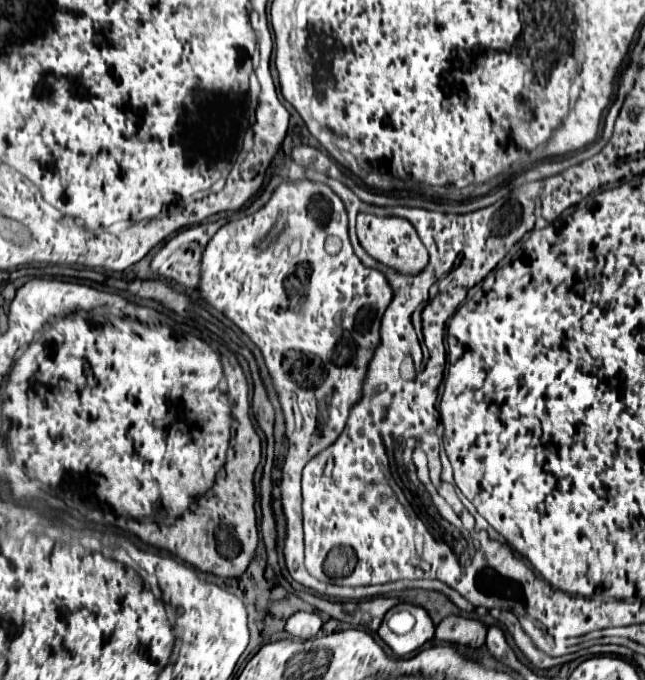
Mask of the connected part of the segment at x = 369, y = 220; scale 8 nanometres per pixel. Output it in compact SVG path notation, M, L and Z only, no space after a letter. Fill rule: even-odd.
M359 213L357 215L357 237L363 245L363 249L375 257L377 261L399 269L401 273L419 273L427 261L427 249L421 243L415 227L403 219L403 217L381 217L381 215L373 215L373 213Z

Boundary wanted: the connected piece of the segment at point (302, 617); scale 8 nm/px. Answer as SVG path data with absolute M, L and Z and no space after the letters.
M299 611L295 615L291 615L287 619L287 625L285 625L285 631L301 641L307 641L307 639L313 639L319 629L323 625L323 619L317 615L317 613L305 613L305 611Z

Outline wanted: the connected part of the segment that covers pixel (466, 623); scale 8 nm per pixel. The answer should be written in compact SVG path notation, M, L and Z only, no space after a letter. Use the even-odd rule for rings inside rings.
M447 617L437 625L435 637L445 643L463 645L471 649L479 649L485 643L487 627L477 619L465 619L465 617Z

